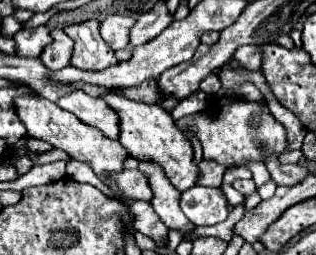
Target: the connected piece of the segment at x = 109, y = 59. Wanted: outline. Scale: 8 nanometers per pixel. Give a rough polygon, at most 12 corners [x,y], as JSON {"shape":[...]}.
{"shape":[[97,19],[63,31],[75,41],[73,67],[103,71],[119,63]]}

